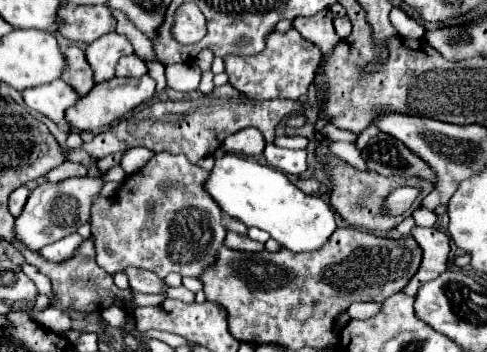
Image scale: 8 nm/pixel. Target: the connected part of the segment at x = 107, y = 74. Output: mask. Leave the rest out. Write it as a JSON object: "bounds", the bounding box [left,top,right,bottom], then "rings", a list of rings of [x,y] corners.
{"bounds":[86,32,134,82],"rings":[[[118,32],[104,34],[102,38],[88,44],[86,58],[94,70],[94,80],[106,82],[114,78],[114,66],[122,56],[128,56],[128,54],[134,54],[132,42]]]}

